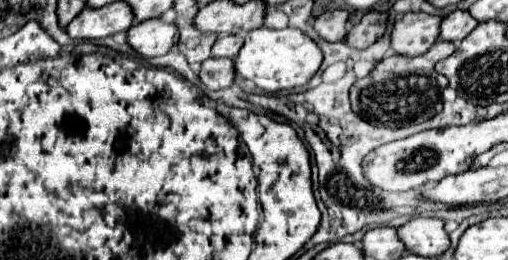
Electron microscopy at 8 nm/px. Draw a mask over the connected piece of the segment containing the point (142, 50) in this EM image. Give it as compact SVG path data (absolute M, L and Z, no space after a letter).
M160 18L144 20L128 30L128 44L142 56L162 56L178 42L178 28L174 24L166 24Z

